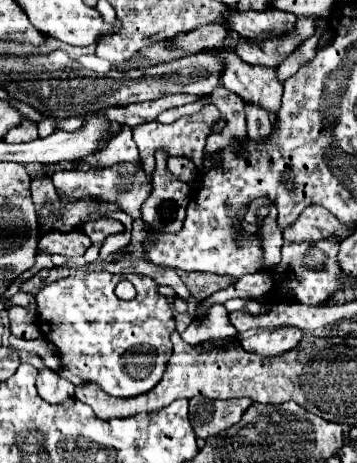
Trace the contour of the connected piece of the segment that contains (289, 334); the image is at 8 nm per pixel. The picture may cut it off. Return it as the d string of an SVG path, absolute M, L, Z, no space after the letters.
M281 325L281 327L267 329L257 335L243 338L240 343L246 351L259 353L259 355L279 355L283 351L297 347L303 337L305 337L303 329L293 325Z

